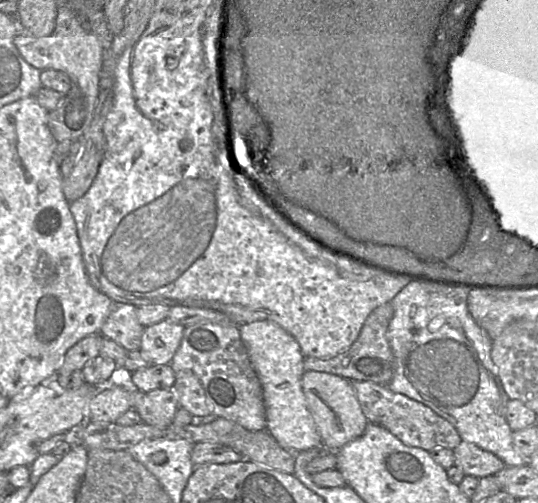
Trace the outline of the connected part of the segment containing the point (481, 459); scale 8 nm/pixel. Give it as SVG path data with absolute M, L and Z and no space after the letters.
M462 441L453 452L454 466L466 476L471 475L478 479L492 476L506 466L496 455L470 442Z

